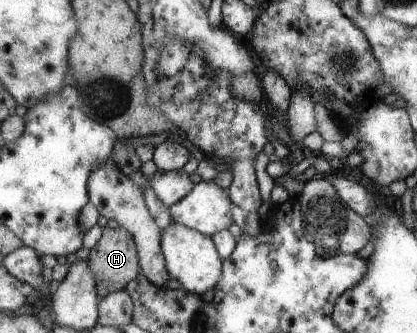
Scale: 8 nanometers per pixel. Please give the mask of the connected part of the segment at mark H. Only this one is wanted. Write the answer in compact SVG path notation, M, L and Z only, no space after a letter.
M105 227L102 231L102 238L91 249L86 261L89 269L93 272L96 281L96 292L99 299L104 298L111 292L125 290L130 282L141 273L138 262L138 250L135 247L133 236L123 228Z

